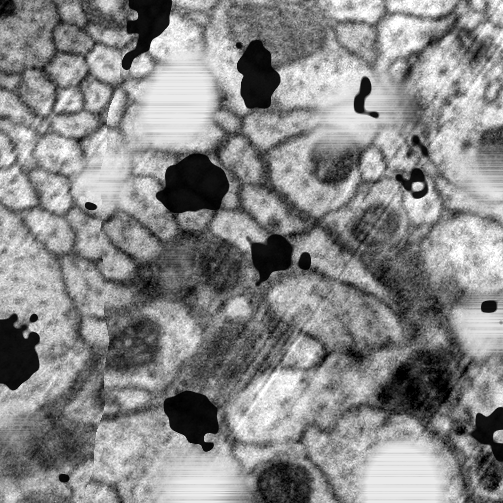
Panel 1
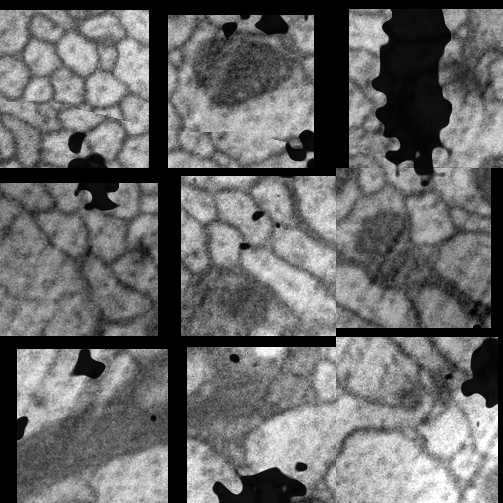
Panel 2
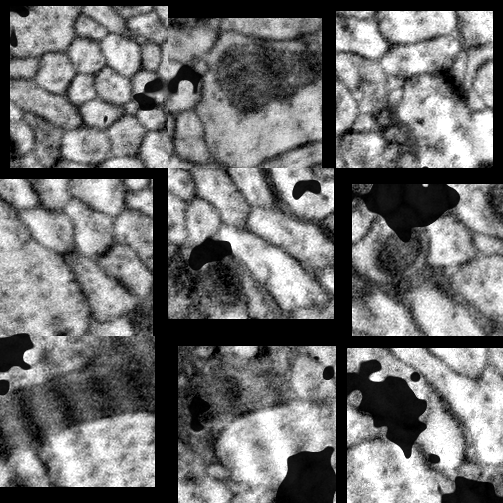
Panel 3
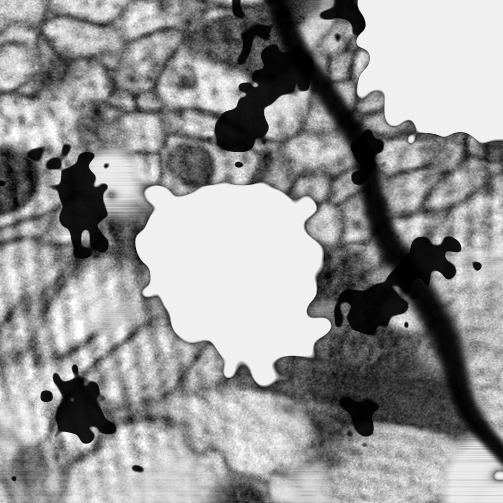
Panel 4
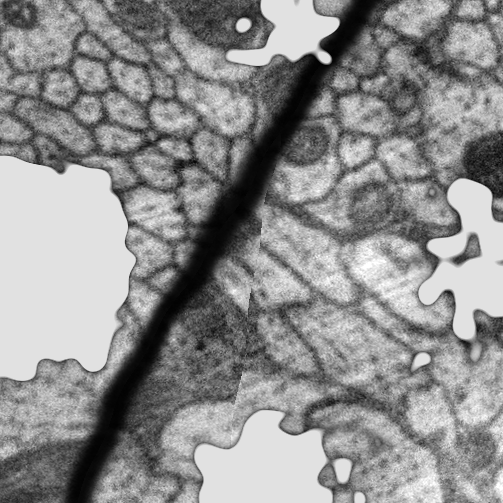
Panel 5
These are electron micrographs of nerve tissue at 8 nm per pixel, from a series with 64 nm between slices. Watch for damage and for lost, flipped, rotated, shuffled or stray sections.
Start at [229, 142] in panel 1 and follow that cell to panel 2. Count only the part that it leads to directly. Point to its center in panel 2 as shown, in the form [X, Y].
[272, 193]

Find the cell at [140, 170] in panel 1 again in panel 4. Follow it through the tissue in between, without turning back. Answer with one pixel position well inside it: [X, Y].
[345, 184]

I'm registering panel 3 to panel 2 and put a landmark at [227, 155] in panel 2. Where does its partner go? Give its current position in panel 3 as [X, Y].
[221, 157]

